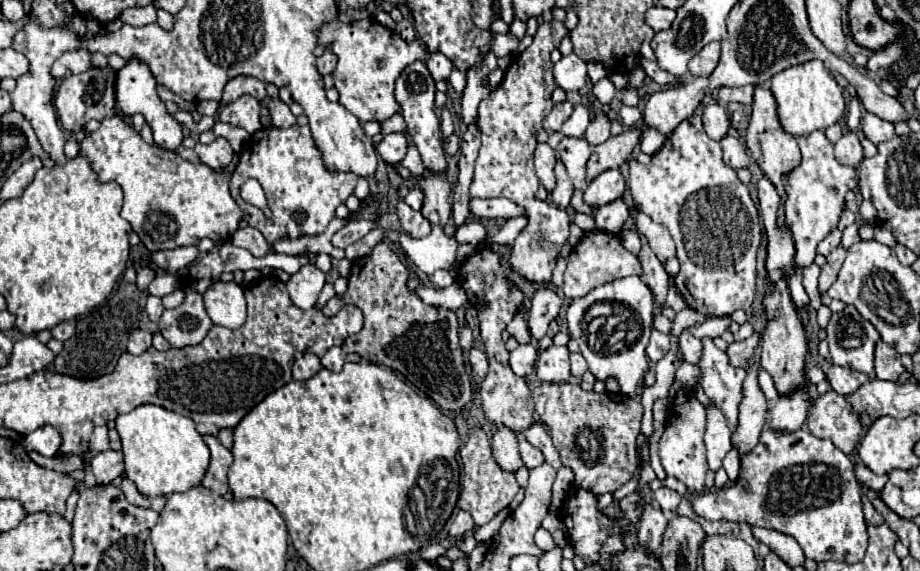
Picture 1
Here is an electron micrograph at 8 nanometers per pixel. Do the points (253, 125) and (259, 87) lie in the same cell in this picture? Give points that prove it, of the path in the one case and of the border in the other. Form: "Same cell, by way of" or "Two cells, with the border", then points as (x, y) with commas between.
Two cells, with the border (221, 106), (230, 104), (245, 94), (254, 96), (262, 101)

